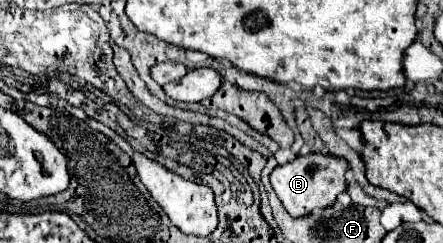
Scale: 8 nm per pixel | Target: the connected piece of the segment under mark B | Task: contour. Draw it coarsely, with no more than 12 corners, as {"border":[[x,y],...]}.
{"border":[[298,155],[270,173],[292,217],[330,207],[346,191],[348,163]]}

